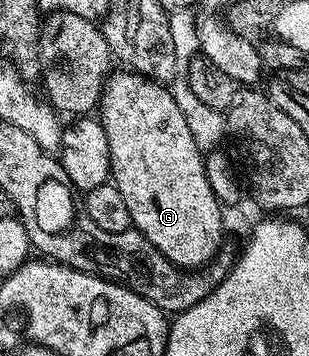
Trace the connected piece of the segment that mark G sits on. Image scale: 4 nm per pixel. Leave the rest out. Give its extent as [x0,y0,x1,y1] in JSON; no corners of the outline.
[97,68,225,272]

